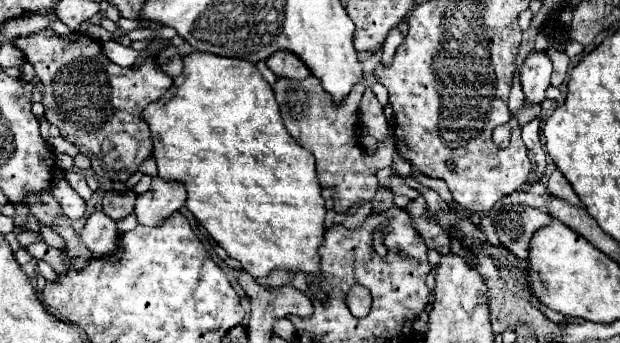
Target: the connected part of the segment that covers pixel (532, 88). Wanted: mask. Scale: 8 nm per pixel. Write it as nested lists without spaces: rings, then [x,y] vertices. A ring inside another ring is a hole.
[[[530,52],[528,60],[520,68],[520,84],[524,100],[528,104],[542,104],[546,100],[546,90],[550,88],[552,62],[546,52]]]

